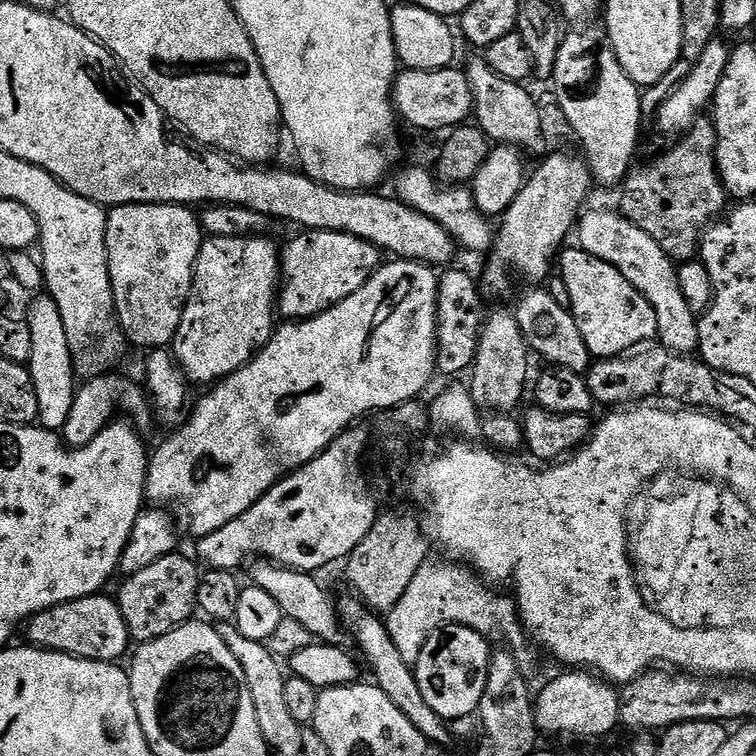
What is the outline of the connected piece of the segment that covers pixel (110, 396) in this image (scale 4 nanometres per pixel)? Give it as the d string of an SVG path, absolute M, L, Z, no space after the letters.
M96 376L85 384L83 381L76 389L74 406L70 406L70 418L66 418L66 426L62 430L64 443L69 448L81 448L89 444L103 428L117 419L116 408L129 412L132 415L131 423L137 429L144 430L154 417L154 408L149 393L141 385L140 388L124 376Z

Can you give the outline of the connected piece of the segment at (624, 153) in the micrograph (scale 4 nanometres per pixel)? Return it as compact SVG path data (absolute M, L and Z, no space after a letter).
M576 26L565 35L550 83L556 87L556 100L565 122L585 148L593 181L597 185L619 185L633 167L632 159L640 144L640 123L646 120L640 101L642 89L622 70L607 27L592 27L596 26Z

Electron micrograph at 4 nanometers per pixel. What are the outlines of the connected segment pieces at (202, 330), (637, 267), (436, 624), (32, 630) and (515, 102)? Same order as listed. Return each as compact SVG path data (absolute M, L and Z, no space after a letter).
M267 235L259 236L235 236L234 238L218 238L217 236L208 236L204 244L200 247L200 253L194 266L192 275L192 289L188 295L188 301L182 314L182 322L178 322L178 334L174 334L170 345L170 351L176 357L176 363L180 365L185 381L193 385L204 384L203 386L212 386L224 379L224 377L234 374L240 368L245 368L257 354L267 346L269 338L278 327L278 285L280 283L280 257L281 249L276 248L276 244Z
M612 210L612 212L585 211L578 221L578 236L579 232L579 247L594 258L614 266L614 270L618 270L618 274L622 274L622 278L626 278L626 282L630 282L630 286L634 286L634 290L638 290L644 295L646 302L650 302L650 306L654 310L654 318L658 318L656 334L659 343L677 354L695 353L700 346L698 342L698 317L690 310L686 298L682 298L682 290L678 282L678 268L675 263L672 265L673 257L669 252L653 236L646 234L646 230L634 226L634 222L630 222L616 210Z
M429 558L420 567L418 574L414 574L410 586L406 586L406 594L398 598L398 606L394 606L386 614L390 638L394 638L398 654L402 654L402 662L416 665L430 633L447 624L466 626L470 630L481 632L486 638L492 638L498 630L511 655L519 657L520 650L509 632L523 631L515 601L511 597L492 598L493 589L471 567L448 558L443 559Z
M108 594L78 598L74 602L66 602L50 610L42 610L27 621L27 628L27 643L31 647L46 648L49 652L61 652L87 660L123 661L123 656L129 655L128 644L133 643L122 610L117 601L111 595L108 597Z
M482 58L470 61L466 71L476 103L474 120L489 141L493 145L518 148L525 153L538 151L544 144L544 116L535 98L527 92L527 87L510 82L510 78L502 78L502 74L494 74Z

